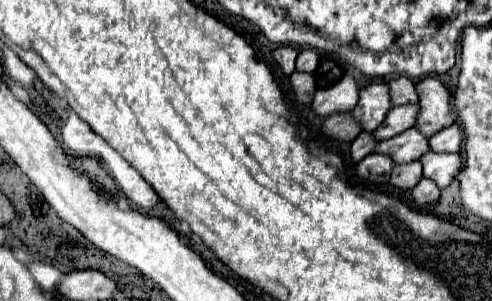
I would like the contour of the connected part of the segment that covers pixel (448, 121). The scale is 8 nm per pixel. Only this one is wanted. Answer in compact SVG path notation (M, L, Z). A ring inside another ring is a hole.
M425 77L417 83L419 93L419 125L415 125L423 135L433 137L445 127L451 127L457 121L455 109L451 105L449 89L437 77Z

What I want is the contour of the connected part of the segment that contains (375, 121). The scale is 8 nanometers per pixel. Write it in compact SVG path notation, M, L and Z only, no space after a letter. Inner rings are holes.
M371 83L361 89L361 97L357 107L353 109L353 117L363 125L363 131L375 131L391 109L391 95L387 83Z

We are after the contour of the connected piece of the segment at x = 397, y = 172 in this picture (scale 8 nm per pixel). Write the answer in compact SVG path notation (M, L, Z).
M419 161L395 165L391 173L391 183L399 189L413 189L423 179L423 167Z

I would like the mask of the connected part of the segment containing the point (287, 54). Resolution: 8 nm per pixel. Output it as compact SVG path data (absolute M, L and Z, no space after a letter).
M279 47L273 51L275 61L279 63L279 67L283 69L285 75L291 75L295 71L295 59L297 59L297 49L293 47Z

